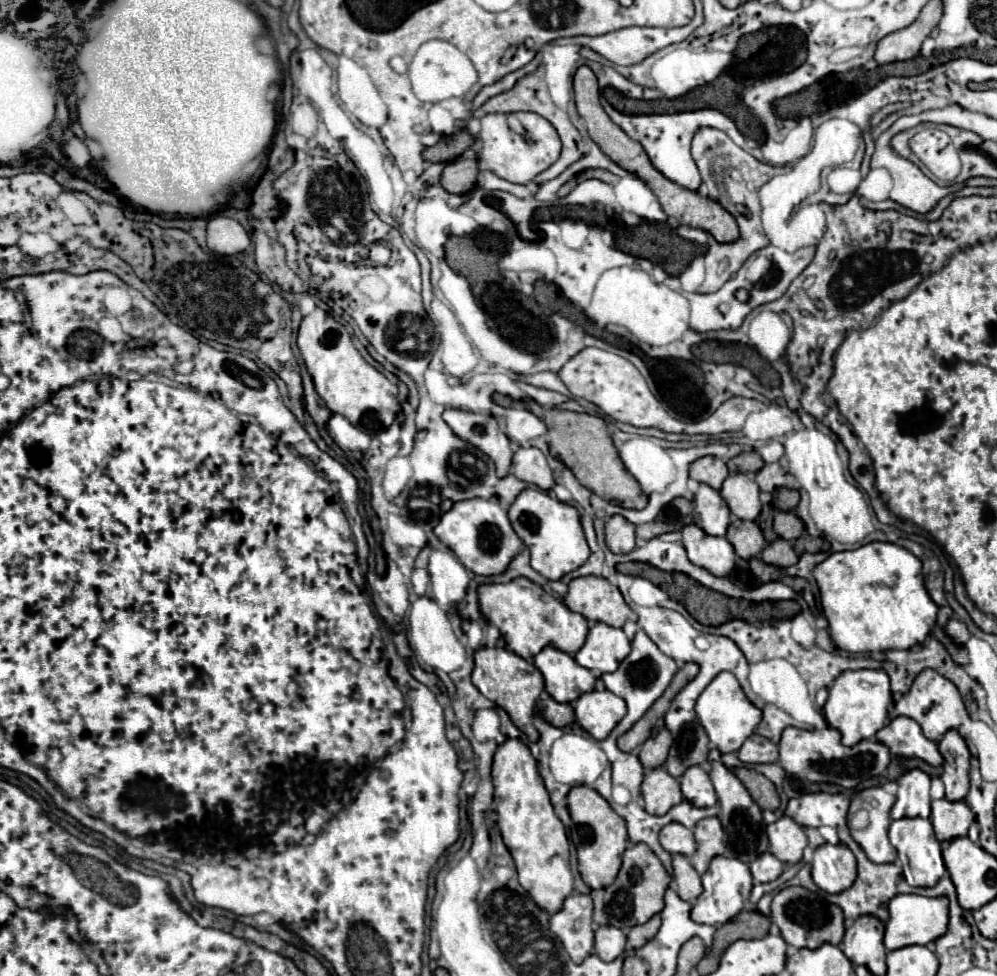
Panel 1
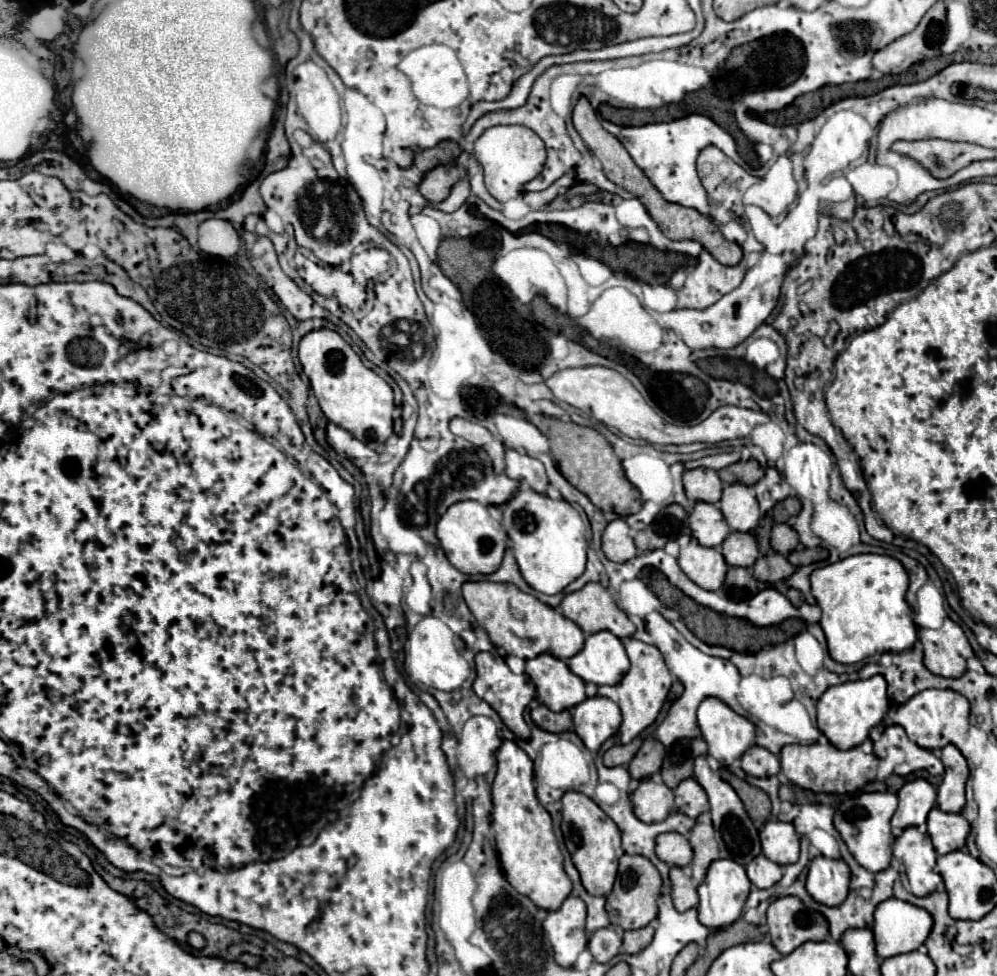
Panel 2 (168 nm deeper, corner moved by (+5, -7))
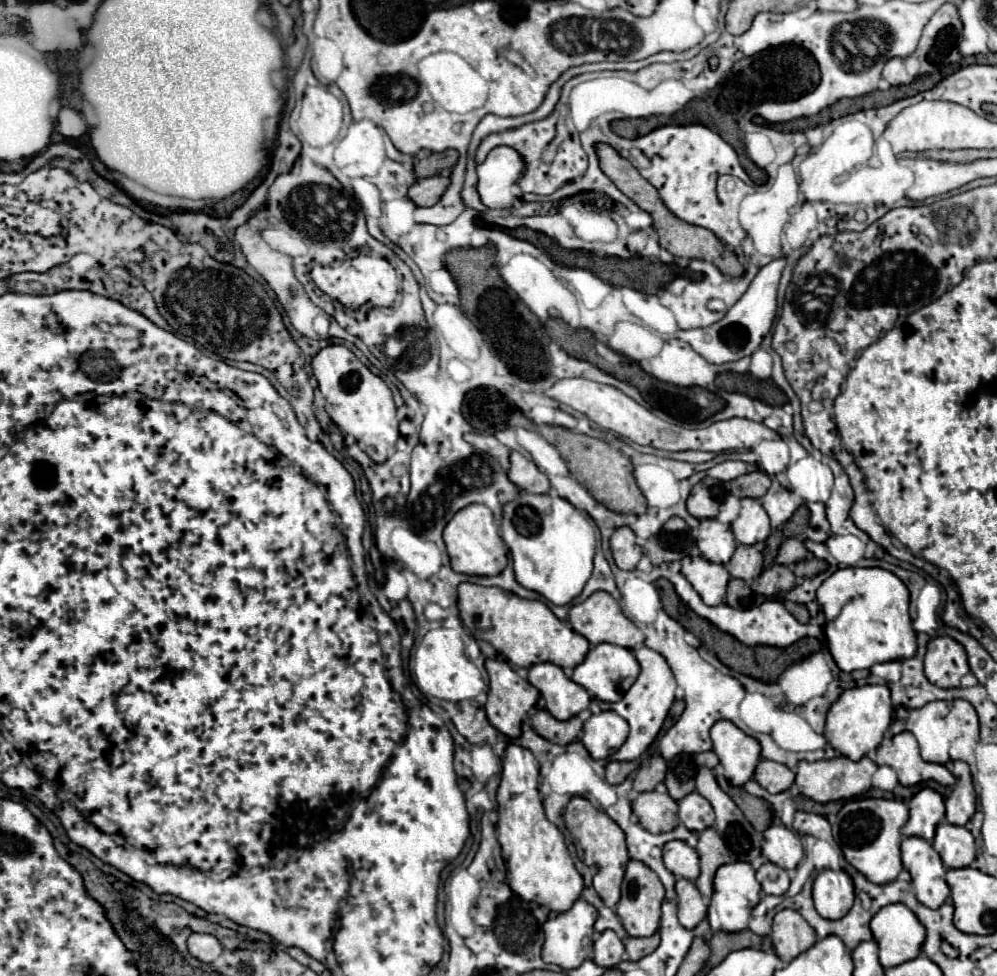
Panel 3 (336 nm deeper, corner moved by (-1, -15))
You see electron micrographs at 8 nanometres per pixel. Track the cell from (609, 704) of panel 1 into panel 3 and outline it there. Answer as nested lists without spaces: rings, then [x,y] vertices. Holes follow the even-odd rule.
[[[601,711],[583,725],[583,745],[593,759],[607,759],[627,739],[627,721],[615,711]]]

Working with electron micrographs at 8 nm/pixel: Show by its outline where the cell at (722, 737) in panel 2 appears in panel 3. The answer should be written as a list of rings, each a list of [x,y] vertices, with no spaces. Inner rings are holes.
[[[719,721],[711,729],[713,751],[725,771],[725,777],[731,785],[743,787],[755,773],[755,767],[761,759],[761,745],[757,739],[745,735],[733,723]]]

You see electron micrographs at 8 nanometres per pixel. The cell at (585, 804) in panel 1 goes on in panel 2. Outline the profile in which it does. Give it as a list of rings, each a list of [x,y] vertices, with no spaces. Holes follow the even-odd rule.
[[[567,791],[561,803],[563,803],[561,831],[563,831],[565,847],[571,853],[571,861],[581,875],[581,883],[589,895],[605,897],[613,887],[613,881],[617,875],[617,861],[623,855],[619,827],[611,817],[605,815],[605,811],[591,797],[583,793]]]

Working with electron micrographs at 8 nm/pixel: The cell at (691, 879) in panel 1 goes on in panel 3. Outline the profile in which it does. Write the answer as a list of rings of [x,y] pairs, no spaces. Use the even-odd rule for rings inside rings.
[[[679,879],[677,885],[677,897],[679,897],[679,923],[685,929],[695,929],[705,917],[707,917],[707,905],[703,901],[703,895],[697,891],[695,883],[689,879]]]

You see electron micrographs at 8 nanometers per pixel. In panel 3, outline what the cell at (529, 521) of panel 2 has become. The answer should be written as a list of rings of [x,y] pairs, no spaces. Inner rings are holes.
[[[521,491],[503,507],[499,535],[511,553],[517,581],[543,595],[553,605],[571,603],[593,571],[595,531],[587,519],[563,497]]]

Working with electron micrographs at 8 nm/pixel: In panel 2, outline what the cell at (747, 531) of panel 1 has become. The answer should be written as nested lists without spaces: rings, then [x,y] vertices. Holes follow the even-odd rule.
[[[731,533],[723,545],[721,545],[721,553],[725,555],[725,561],[729,565],[739,565],[739,567],[753,567],[755,559],[759,557],[759,549],[757,549],[757,541],[751,533]]]

